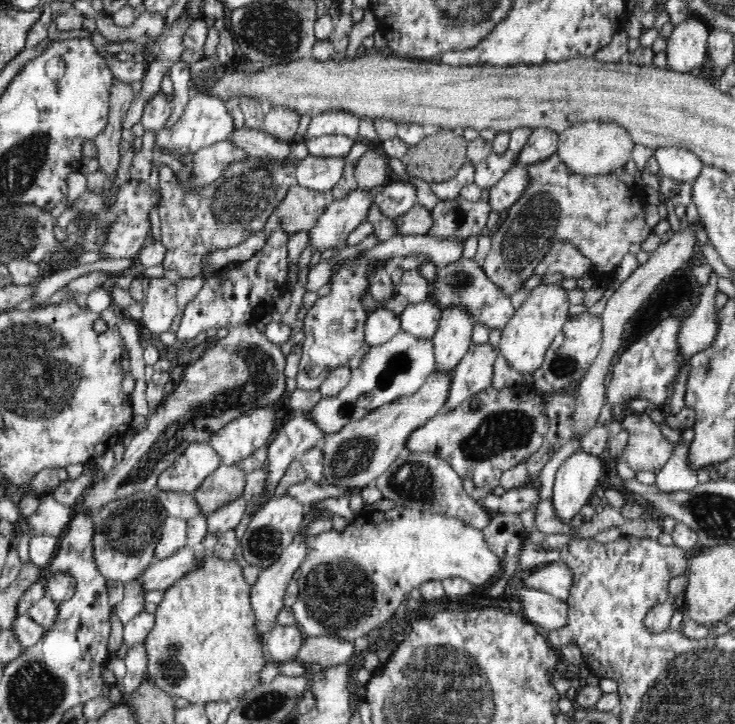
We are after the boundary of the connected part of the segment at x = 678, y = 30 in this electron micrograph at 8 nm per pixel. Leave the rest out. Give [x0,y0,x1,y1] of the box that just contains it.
[665,17,713,74]

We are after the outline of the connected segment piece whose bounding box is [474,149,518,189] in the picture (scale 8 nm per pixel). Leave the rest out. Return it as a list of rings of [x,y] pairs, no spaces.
[[[509,149],[504,154],[490,153],[488,158],[475,165],[474,180],[475,183],[483,189],[489,189],[495,185],[504,173],[517,163],[517,154],[510,152]]]

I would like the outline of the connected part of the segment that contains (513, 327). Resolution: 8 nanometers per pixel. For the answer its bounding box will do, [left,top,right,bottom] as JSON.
[497,283,568,375]

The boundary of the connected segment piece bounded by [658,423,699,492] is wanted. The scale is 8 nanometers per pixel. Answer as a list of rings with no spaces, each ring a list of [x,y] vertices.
[[[666,423],[661,426],[662,434],[675,444],[670,461],[658,475],[658,487],[666,492],[674,490],[690,490],[698,482],[697,469],[688,463],[690,445],[683,440],[682,434],[670,428]]]

